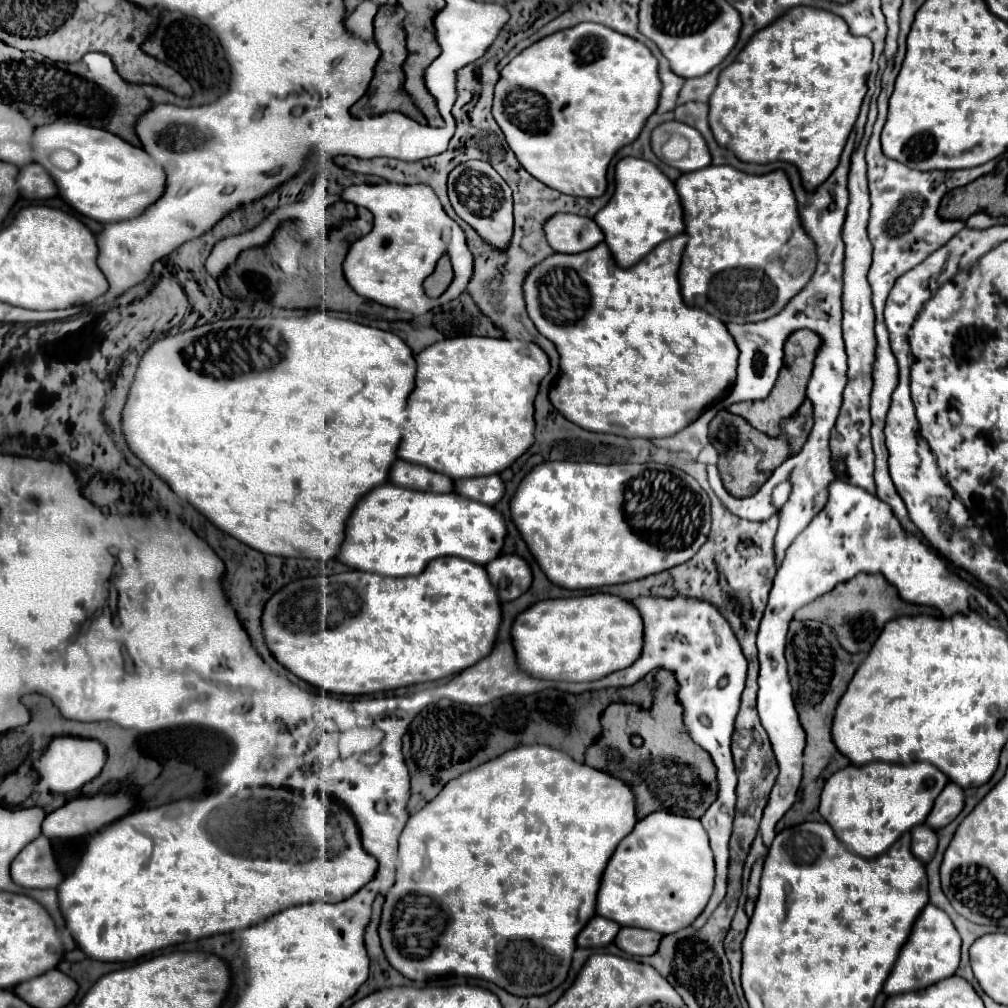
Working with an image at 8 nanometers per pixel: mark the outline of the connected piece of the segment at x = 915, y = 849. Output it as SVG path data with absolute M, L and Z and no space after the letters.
M918 825L912 829L912 855L916 855L922 863L930 863L936 853L936 833L926 825Z

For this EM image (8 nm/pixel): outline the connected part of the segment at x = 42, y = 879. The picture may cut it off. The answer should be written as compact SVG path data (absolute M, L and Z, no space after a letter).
M38 837L28 843L10 865L12 881L26 889L48 889L56 887L62 881L62 875L56 867L50 841Z

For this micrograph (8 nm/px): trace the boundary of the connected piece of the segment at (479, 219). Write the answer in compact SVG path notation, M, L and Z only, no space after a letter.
M468 161L458 165L448 177L448 197L454 211L464 219L488 245L504 253L510 247L514 233L512 191L506 181L484 161Z

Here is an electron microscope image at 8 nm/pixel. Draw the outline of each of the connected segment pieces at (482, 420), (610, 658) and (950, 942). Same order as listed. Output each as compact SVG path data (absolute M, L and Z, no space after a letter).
M452 337L436 341L416 357L416 387L406 401L406 429L398 457L454 479L504 471L532 445L532 401L550 363L546 353L528 341L490 337Z
M610 593L544 599L514 619L510 637L516 663L528 677L548 681L596 681L636 661L642 645L642 621L636 607Z
M928 903L918 915L908 941L900 949L900 955L892 967L892 973L884 983L884 993L896 995L896 993L924 989L940 979L952 977L958 969L958 963L960 963L960 935L952 925L950 917L936 905Z

